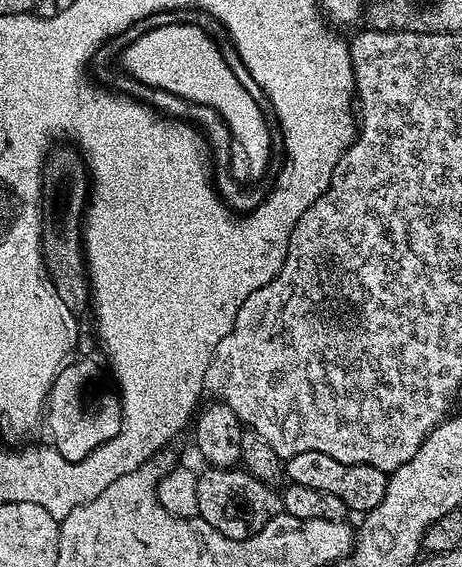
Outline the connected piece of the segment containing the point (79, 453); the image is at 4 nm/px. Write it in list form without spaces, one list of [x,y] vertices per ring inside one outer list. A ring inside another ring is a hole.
[[[79,359],[71,365],[65,365],[56,375],[56,383],[52,383],[50,397],[46,400],[45,428],[50,428],[54,436],[53,448],[58,454],[69,461],[82,461],[93,449],[101,447],[103,440],[118,434],[119,418],[114,417],[106,409],[117,410],[119,398],[113,392],[94,393],[94,376],[98,369],[90,359]]]

